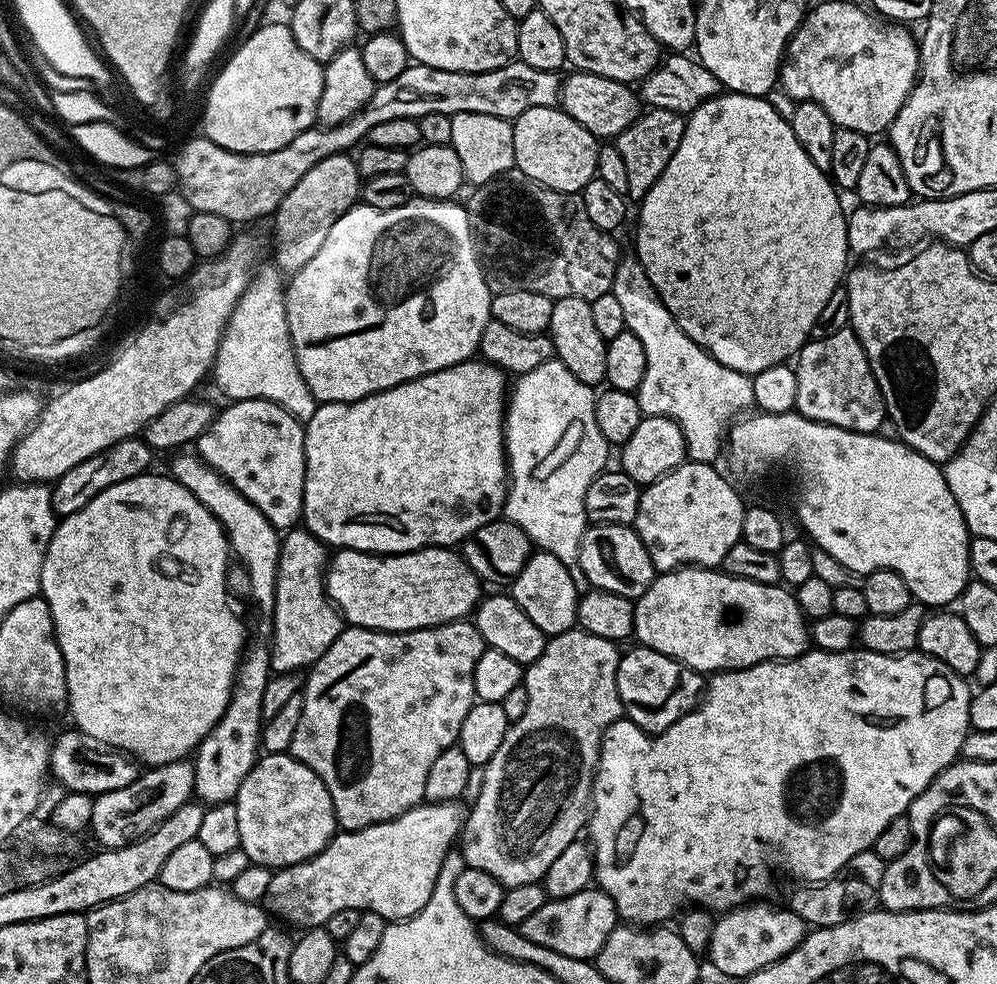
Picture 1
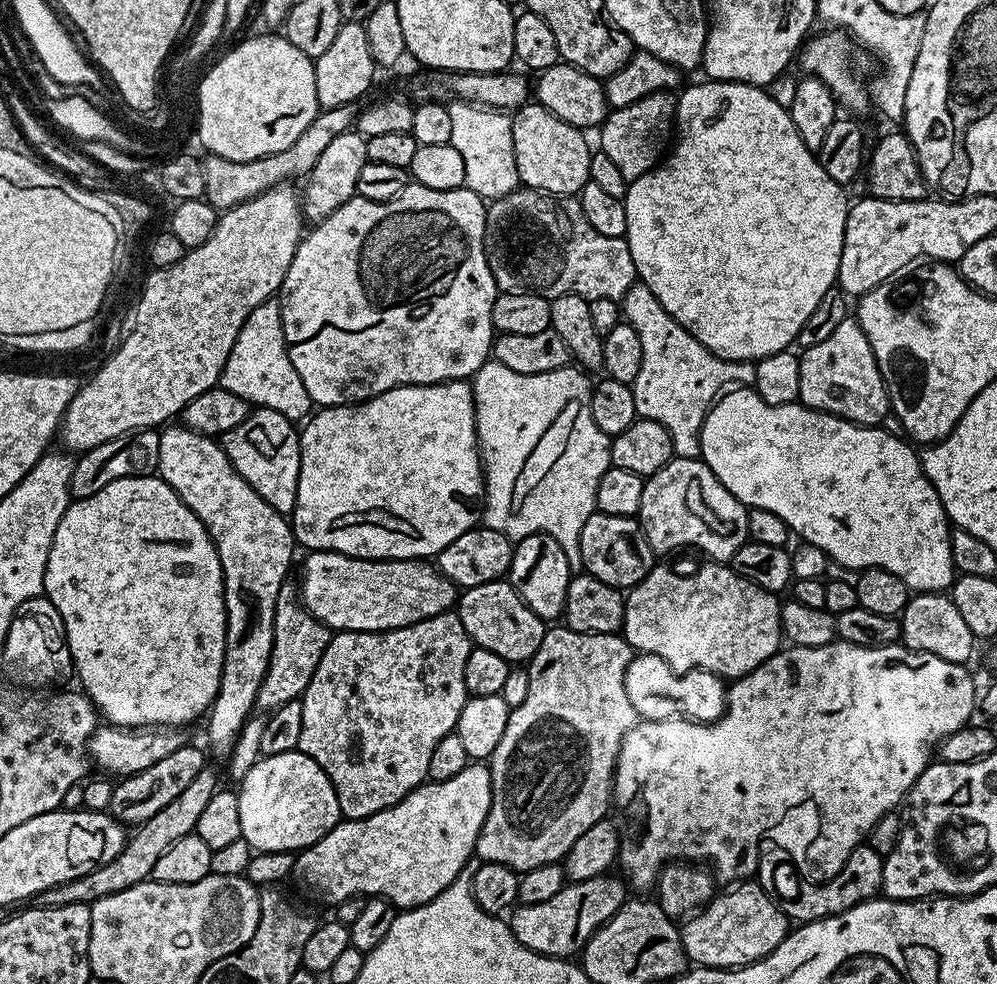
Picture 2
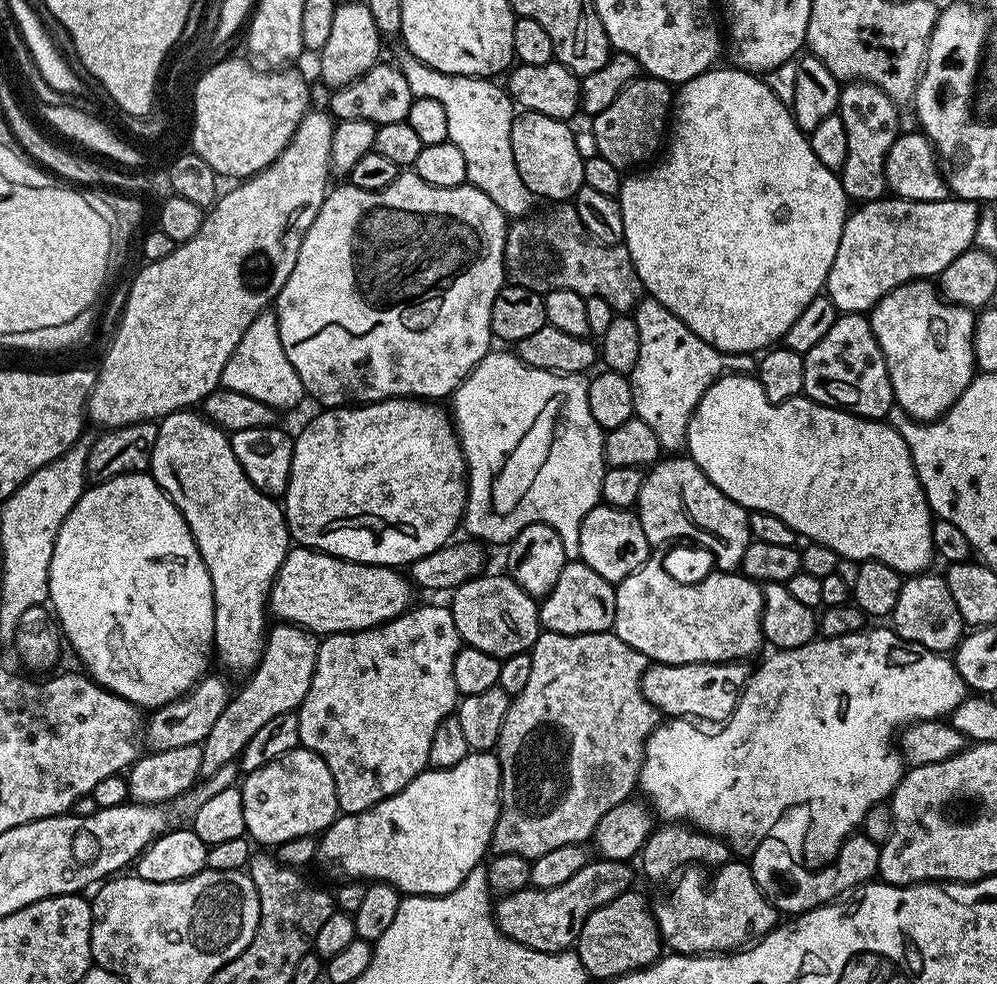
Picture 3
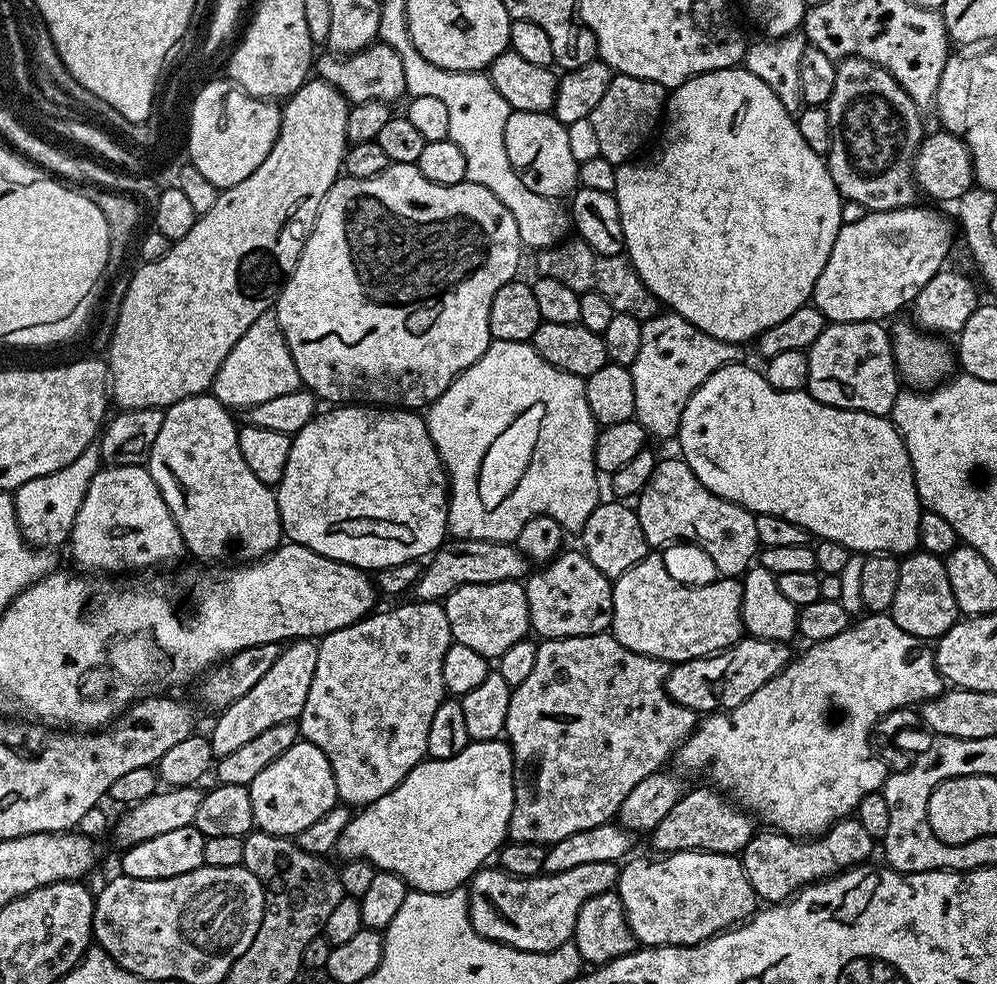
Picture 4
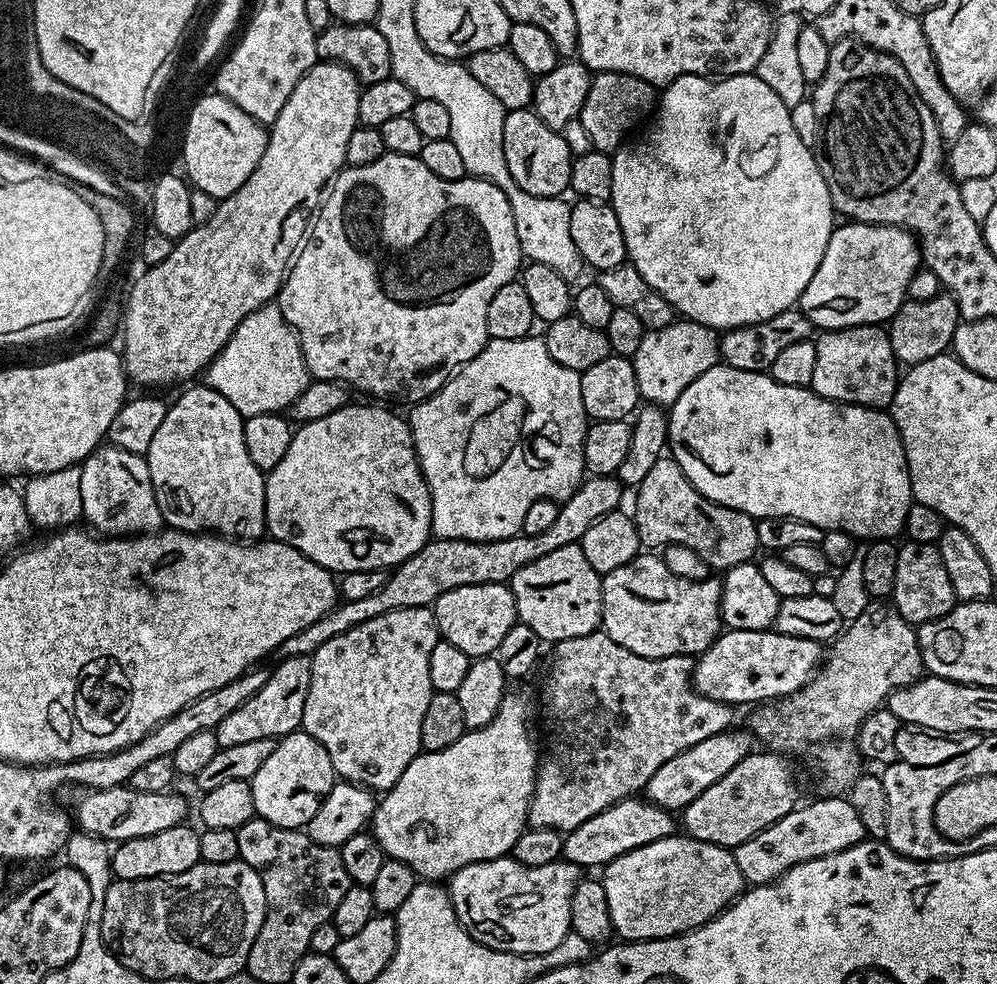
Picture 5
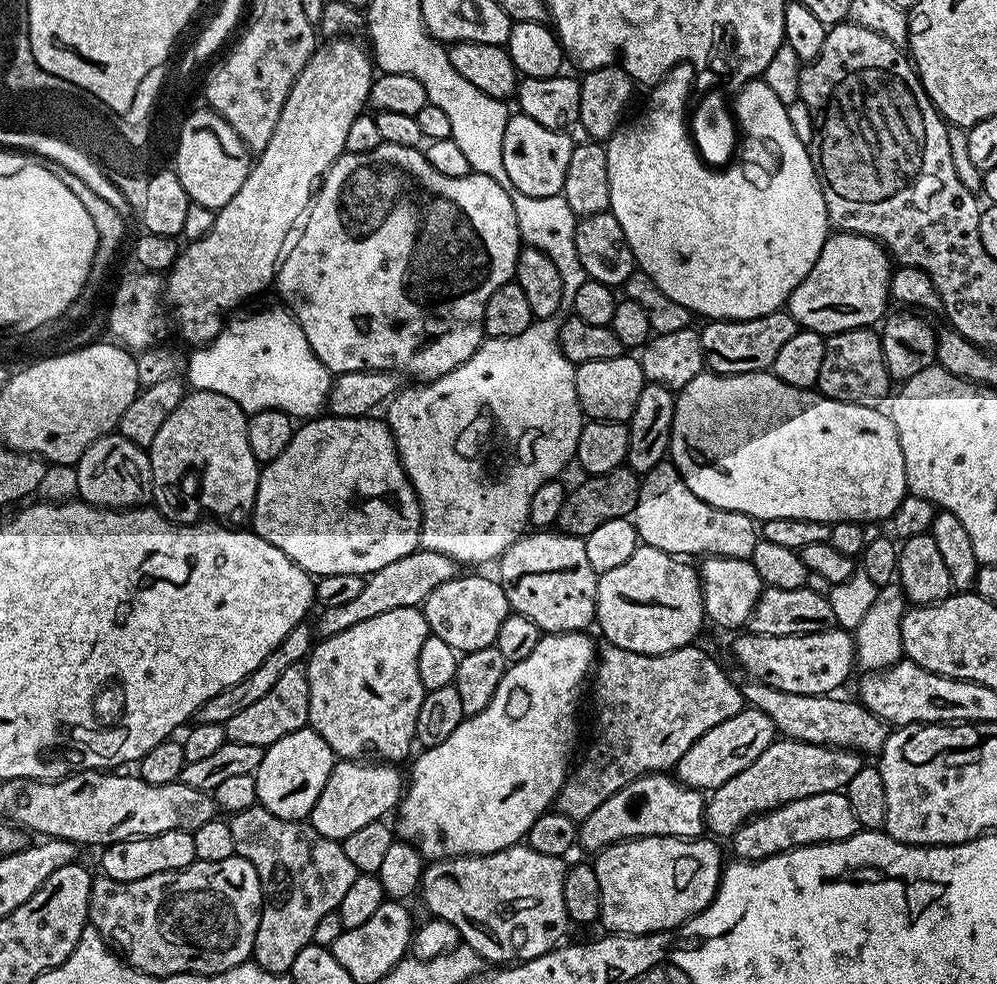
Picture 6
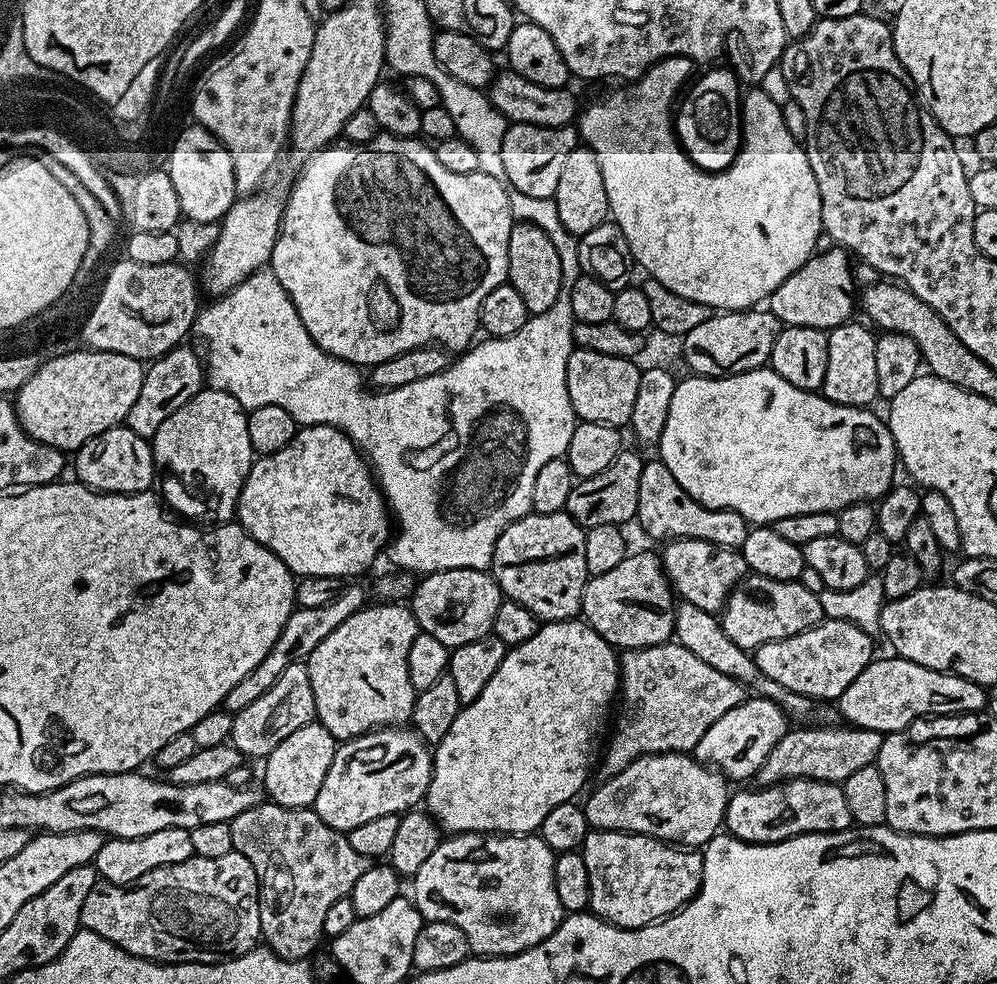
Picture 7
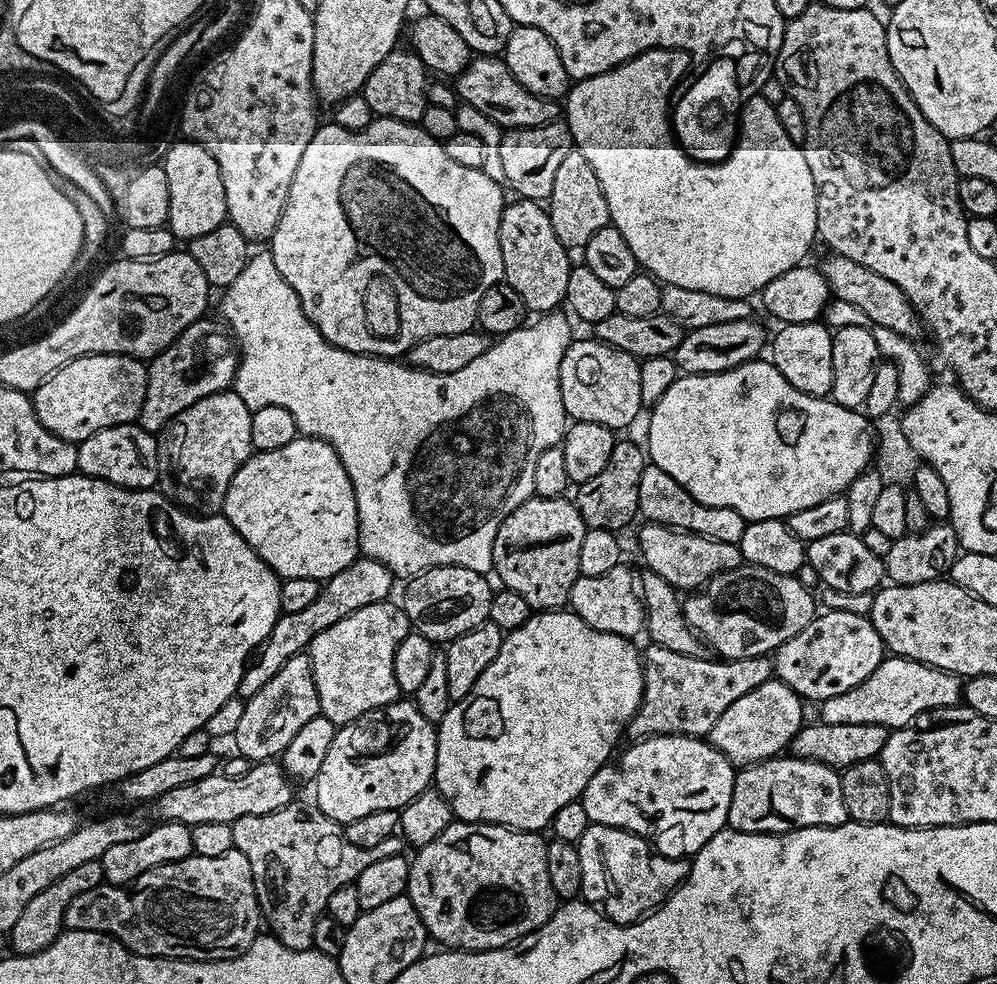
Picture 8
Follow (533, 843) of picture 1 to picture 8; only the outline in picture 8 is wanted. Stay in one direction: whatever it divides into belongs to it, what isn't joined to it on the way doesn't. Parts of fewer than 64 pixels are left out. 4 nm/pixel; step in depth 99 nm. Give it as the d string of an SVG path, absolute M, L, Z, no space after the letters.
M652 644L651 646L648 646L648 649L646 647L643 649L642 659L644 661L644 693L642 694L642 698L640 699L640 705L638 706L638 710L632 716L632 720L628 724L626 729L627 735L632 735L632 738L643 738L646 736L699 736L701 738L707 737L709 730L714 726L714 722L718 722L718 718L722 718L722 713L724 713L724 711L726 711L728 707L732 705L732 703L738 702L738 698L742 698L742 694L750 694L750 690L754 690L758 686L762 686L762 682L771 680L774 676L774 660L771 655L755 656L754 658L746 658L745 660L725 660L723 658L711 658L712 660L708 660L709 658L705 658L704 656L687 656L686 654L674 654L674 650L666 650L662 646Z

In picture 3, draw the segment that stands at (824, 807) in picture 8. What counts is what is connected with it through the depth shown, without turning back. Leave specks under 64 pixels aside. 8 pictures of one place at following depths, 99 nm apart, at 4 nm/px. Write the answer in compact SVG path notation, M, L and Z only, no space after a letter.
M863 834L848 836L846 842L842 842L836 857L828 864L805 866L803 863L796 862L793 868L786 869L784 876L776 880L776 856L786 855L787 847L789 848L789 845L781 837L771 835L758 842L758 846L750 853L754 882L760 887L764 897L772 901L781 913L809 912L823 904L831 904L833 900L847 896L852 889L877 879L880 845L870 842L870 838L866 838Z

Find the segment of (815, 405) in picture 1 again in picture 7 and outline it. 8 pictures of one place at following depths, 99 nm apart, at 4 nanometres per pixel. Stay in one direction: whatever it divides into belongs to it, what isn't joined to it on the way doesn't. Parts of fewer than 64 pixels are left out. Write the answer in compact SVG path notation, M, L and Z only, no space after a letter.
M856 323L840 324L828 332L826 378L824 379L822 395L830 402L842 406L868 408L880 396L874 358L877 333L867 323L864 323L865 325Z

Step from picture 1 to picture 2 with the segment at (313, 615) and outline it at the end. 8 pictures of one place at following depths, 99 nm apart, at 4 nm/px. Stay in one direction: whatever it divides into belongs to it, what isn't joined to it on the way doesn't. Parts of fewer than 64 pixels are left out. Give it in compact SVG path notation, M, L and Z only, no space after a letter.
M285 582L282 590L278 590L278 602L274 610L274 646L266 678L262 678L262 686L258 690L256 708L275 710L286 702L300 700L310 678L314 678L314 670L318 670L318 662L322 662L322 654L326 654L326 646L332 638L333 633L324 621L314 618L304 608L297 585Z

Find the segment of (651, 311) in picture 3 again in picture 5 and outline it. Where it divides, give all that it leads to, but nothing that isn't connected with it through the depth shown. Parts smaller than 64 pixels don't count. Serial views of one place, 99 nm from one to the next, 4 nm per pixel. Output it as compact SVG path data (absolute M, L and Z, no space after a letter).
M677 318L672 321L670 326L662 326L662 330L645 331L638 350L630 359L634 366L634 374L638 378L641 401L671 406L682 394L682 390L686 390L686 386L690 386L690 382L694 382L694 378L706 374L706 370L710 370L720 360L720 336L704 324Z

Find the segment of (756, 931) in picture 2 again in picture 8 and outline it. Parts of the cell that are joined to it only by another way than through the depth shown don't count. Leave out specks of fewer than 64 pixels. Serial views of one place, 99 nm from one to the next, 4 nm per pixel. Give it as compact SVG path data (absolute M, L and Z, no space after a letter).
M589 823L586 834L582 834L582 838L576 841L575 845L578 850L578 858L582 858L582 886L580 887L580 896L585 904L589 904L592 908L597 908L604 915L605 920L612 920L615 924L635 924L637 920L647 916L653 908L659 908L664 903L665 898L688 877L690 864L687 859L675 860L669 856L662 855L661 852L655 851L653 845L645 840L644 837L635 836L634 833L627 832L625 828L611 828L610 826Z

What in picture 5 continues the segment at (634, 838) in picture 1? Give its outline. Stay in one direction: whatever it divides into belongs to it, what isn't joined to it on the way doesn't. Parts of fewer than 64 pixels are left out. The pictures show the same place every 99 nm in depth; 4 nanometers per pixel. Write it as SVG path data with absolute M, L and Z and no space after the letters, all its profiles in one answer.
M869 602L866 610L831 641L820 667L806 686L753 711L757 712L752 716L750 731L773 752L816 752L828 787L825 789L832 794L843 793L854 779L858 753L851 739L840 739L851 737L861 722L887 701L888 695L919 680L924 671L916 628L898 614L891 602Z

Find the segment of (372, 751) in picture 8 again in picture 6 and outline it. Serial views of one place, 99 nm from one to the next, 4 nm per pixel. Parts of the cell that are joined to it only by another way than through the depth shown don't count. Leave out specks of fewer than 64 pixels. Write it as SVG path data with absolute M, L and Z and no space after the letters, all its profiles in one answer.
M337 759L326 786L322 786L322 794L318 794L318 802L314 802L312 807L310 822L314 830L326 838L342 842L361 826L384 820L387 812L399 805L406 787L405 773L396 768L399 767L392 762Z

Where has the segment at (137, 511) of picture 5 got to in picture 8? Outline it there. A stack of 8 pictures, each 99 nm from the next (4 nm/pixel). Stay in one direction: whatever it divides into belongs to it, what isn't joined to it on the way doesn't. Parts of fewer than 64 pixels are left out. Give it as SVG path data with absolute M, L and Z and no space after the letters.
M139 423L115 424L106 430L98 430L90 434L90 438L79 441L76 453L77 469L85 476L93 476L123 488L152 490L157 487L156 468L158 472L161 467L158 440Z

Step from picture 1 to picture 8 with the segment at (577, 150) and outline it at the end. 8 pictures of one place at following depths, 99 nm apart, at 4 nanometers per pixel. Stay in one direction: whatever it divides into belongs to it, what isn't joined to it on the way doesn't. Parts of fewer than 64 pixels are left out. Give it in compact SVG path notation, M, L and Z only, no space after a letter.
M564 122L505 131L500 137L500 157L507 187L525 200L547 201L550 190L554 190L554 173L573 148L572 135Z

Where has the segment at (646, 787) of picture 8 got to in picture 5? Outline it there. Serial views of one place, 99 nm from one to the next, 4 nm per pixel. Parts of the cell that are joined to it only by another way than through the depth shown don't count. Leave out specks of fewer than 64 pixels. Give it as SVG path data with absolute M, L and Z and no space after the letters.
M647 799L620 800L614 806L602 810L602 814L586 818L582 826L566 833L563 859L576 864L582 870L596 867L599 869L630 850L638 850L638 846L646 846L650 842L658 842L658 838L673 835L677 831L678 824L672 820L675 820L673 813L659 808L657 804L648 803Z

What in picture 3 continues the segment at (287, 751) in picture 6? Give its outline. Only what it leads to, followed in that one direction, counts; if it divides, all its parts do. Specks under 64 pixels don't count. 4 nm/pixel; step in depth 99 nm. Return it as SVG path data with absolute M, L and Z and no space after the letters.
M303 746L247 773L240 793L242 810L246 814L245 833L260 846L275 846L290 838L316 836L333 824L338 815L336 787L330 766Z

